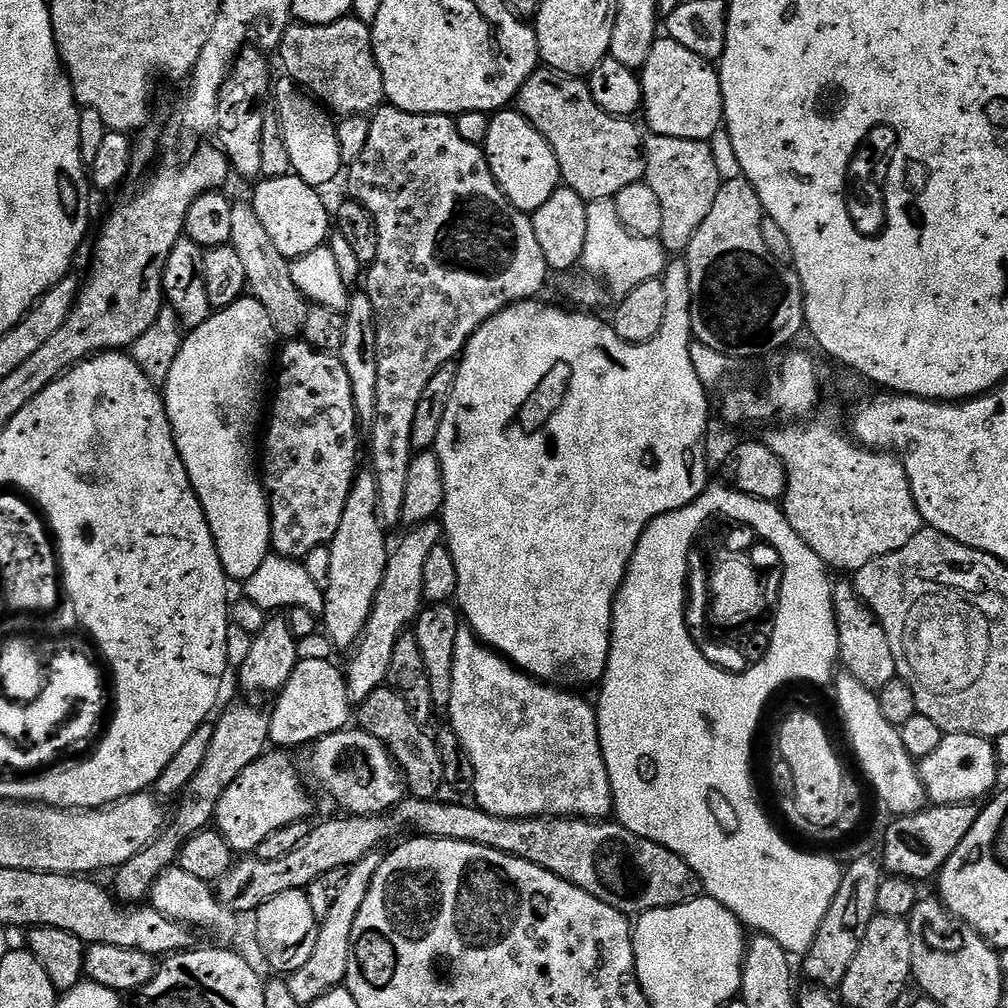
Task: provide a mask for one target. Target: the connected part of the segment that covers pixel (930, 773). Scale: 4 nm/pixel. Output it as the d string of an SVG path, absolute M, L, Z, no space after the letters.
M947 733L942 746L938 746L934 754L919 761L918 767L924 789L928 791L929 801L936 806L980 802L991 797L997 787L995 786L996 772L998 773L996 746L987 736Z

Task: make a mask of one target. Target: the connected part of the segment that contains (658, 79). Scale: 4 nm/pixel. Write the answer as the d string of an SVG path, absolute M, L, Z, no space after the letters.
M658 38L654 42L654 46L650 50L650 58L646 58L643 68L639 69L640 85L642 86L642 117L648 123L647 131L654 135L665 135L669 138L690 139L700 141L711 141L712 135L721 131L724 124L724 99L722 98L722 90L720 89L720 73L709 61L702 59L698 54L694 54L694 50L686 50L686 46L682 46L678 42L674 42L670 38Z

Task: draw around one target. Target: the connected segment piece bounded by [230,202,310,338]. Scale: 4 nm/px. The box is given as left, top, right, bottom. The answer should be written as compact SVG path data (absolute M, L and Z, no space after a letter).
M233 203L232 224L234 226L230 229L230 238L232 239L230 247L238 250L238 258L242 258L242 267L245 268L248 279L247 291L250 293L251 299L262 302L262 306L266 306L266 310L270 314L270 322L274 322L277 337L299 337L303 333L310 304L304 299L298 286L294 286L290 261L282 254L278 254L278 249L274 246L270 234L266 234L258 214L254 214L252 203Z

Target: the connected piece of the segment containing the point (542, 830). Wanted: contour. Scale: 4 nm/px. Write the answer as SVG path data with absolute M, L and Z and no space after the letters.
M405 798L382 816L345 815L344 820L324 820L320 825L317 823L306 842L302 842L298 850L290 850L286 858L237 859L232 869L218 881L220 903L233 914L255 913L256 909L270 902L270 898L286 894L286 890L307 890L310 882L322 878L322 874L351 868L377 851L383 840L408 827L417 828L415 831L421 836L470 842L493 848L507 856L529 860L625 914L678 906L701 895L700 880L686 861L666 850L666 846L638 838L638 834L626 830L619 822L583 818L511 820L491 816L471 803L440 803L439 799Z

